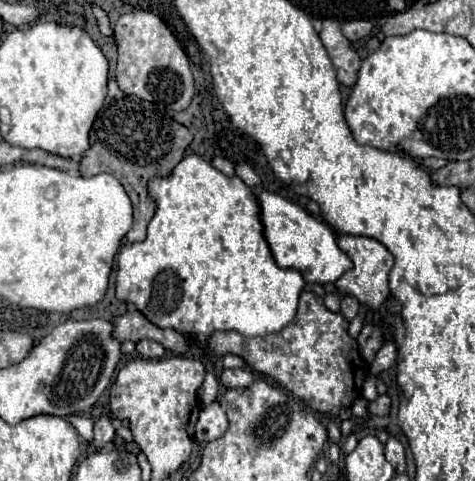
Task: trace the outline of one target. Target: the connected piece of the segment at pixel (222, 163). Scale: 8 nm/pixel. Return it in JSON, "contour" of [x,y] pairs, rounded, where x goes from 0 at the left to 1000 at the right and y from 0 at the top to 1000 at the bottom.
{"contour":[[[451,326],[451,331],[446,331],[446,343],[451,343],[451,347],[459,347],[476,368],[493,368],[493,360],[497,360],[497,356],[493,356],[493,339],[488,339],[484,331]]]}

